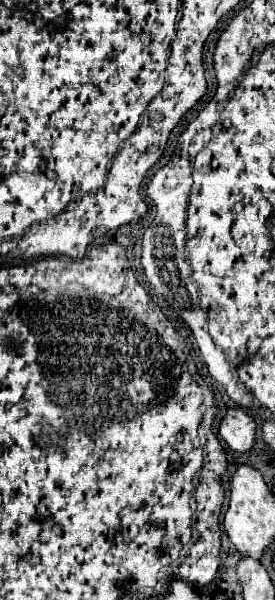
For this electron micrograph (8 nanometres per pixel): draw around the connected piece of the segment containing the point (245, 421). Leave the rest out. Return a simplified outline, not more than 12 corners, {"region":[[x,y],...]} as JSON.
{"region":[[241,408],[227,410],[219,426],[233,452],[253,448],[255,420]]}

